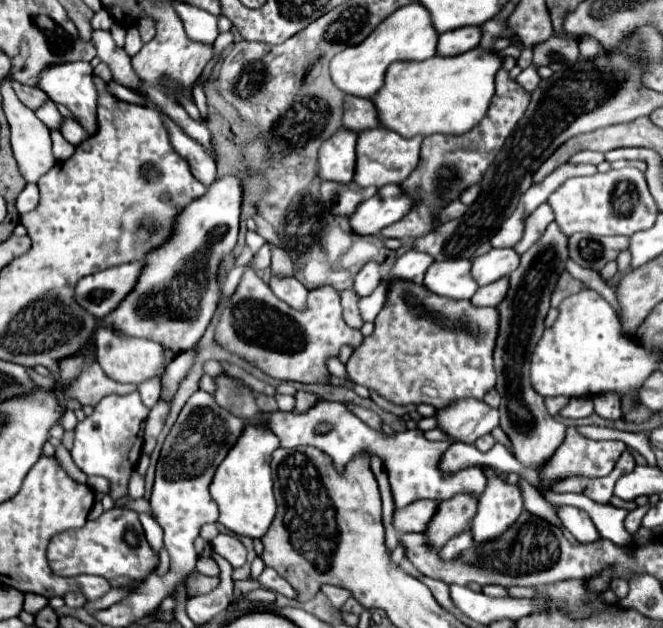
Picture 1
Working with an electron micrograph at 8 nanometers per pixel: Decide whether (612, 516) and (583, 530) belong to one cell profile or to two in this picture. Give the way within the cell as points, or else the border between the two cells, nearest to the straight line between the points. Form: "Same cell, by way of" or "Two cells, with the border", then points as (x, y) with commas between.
Two cells, with the border (556, 506), (569, 504), (586, 511), (590, 518), (592, 518), (600, 538)

